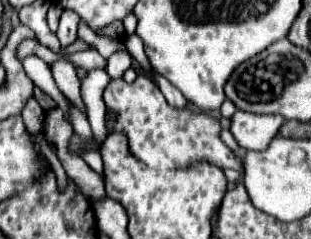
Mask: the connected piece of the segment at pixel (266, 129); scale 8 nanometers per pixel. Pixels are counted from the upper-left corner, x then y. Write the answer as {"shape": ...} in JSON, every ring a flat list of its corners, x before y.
{"shape":[[236,111,230,119,230,133,234,135,242,149,264,151,270,139,276,137,282,121,284,119,280,115,256,115]]}

